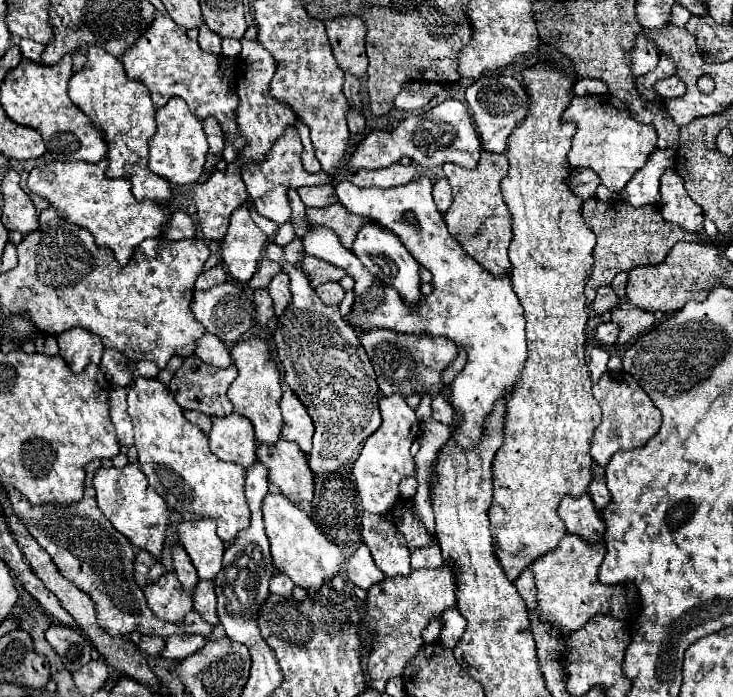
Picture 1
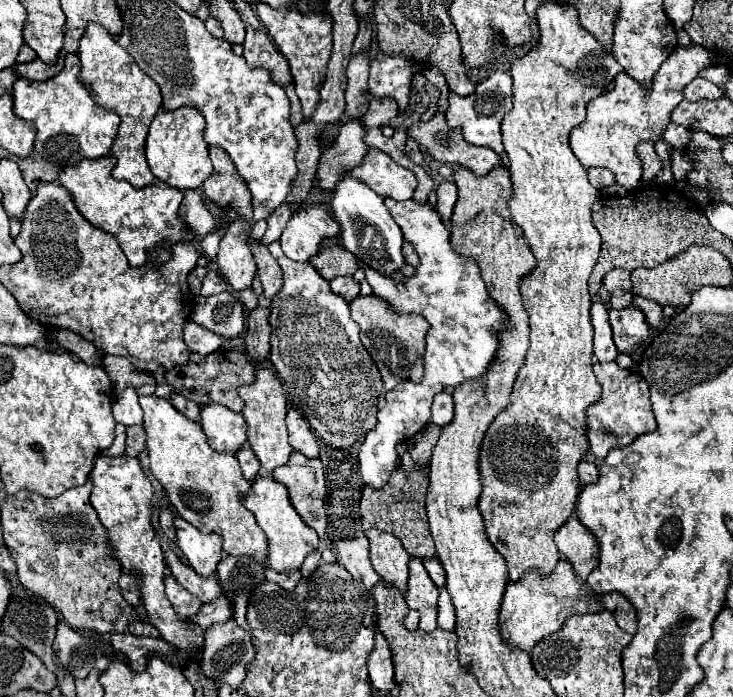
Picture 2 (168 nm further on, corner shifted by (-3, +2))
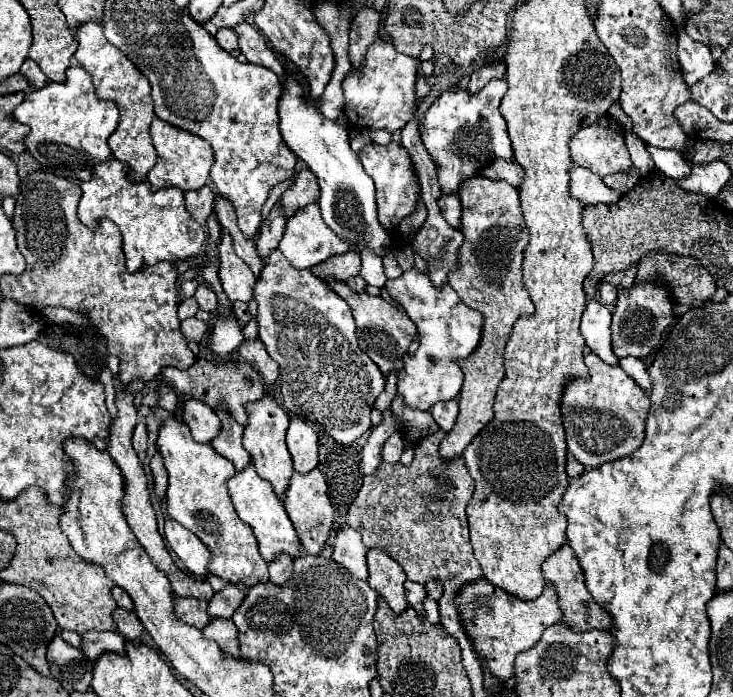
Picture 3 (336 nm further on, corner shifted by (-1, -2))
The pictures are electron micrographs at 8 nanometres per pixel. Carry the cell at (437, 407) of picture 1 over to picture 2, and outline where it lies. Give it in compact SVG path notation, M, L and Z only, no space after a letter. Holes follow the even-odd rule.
M439 392L433 398L431 406L431 422L437 426L445 426L453 420L453 396L447 392Z

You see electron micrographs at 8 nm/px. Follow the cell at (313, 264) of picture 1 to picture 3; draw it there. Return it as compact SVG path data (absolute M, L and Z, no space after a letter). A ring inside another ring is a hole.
M347 252L341 256L331 256L323 264L317 264L311 268L311 272L319 278L337 278L337 280L349 280L355 278L361 270L361 256L357 252Z

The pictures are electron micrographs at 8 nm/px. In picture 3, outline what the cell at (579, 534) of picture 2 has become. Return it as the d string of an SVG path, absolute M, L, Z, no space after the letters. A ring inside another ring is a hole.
M565 544L561 546L553 556L549 556L543 562L543 578L547 584L551 584L559 596L559 606L561 606L561 622L567 624L573 632L587 632L587 630L609 630L611 628L611 618L607 616L607 612L595 604L595 600L591 598L591 594L585 588L585 578L581 572L581 566L577 562L577 558L573 556L571 548Z

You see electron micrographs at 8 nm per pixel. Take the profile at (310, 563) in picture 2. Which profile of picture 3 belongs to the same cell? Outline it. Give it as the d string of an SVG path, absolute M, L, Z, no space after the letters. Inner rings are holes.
M317 468L311 470L309 474L293 472L293 478L291 478L289 488L285 492L285 498L283 498L283 504L285 504L289 520L293 522L307 554L321 554L321 550L329 538L331 526L333 526L333 514L335 514L331 500L329 500L329 494L327 494L327 482L325 482L323 474Z

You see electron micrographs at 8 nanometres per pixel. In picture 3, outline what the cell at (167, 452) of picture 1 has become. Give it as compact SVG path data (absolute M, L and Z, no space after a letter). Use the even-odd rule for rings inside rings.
M173 418L165 420L165 424L161 426L157 448L163 454L163 462L169 472L169 486L165 496L167 514L189 528L193 534L197 534L209 548L209 574L225 578L231 584L245 586L253 586L259 580L267 582L267 562L259 554L253 530L239 520L227 492L227 480L235 474L235 466L219 456L209 444L195 442L187 424L181 424Z

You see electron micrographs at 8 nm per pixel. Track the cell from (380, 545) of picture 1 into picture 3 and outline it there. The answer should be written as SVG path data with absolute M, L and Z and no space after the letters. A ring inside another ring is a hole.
M369 550L367 552L367 568L369 568L369 586L379 592L381 598L391 606L393 612L405 612L407 598L403 590L403 582L407 580L403 568L389 558L383 550Z

